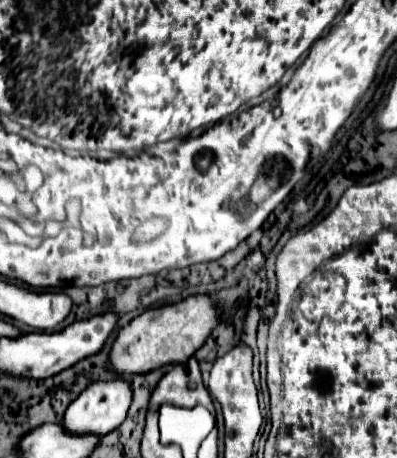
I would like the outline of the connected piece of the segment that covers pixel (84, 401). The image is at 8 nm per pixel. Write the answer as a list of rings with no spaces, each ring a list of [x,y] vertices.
[[[122,379],[98,381],[94,385],[88,385],[86,393],[80,393],[80,397],[70,403],[60,425],[72,435],[74,433],[76,435],[106,435],[106,433],[118,429],[120,423],[126,419],[130,401],[132,401],[132,391],[126,381],[122,381]]]

